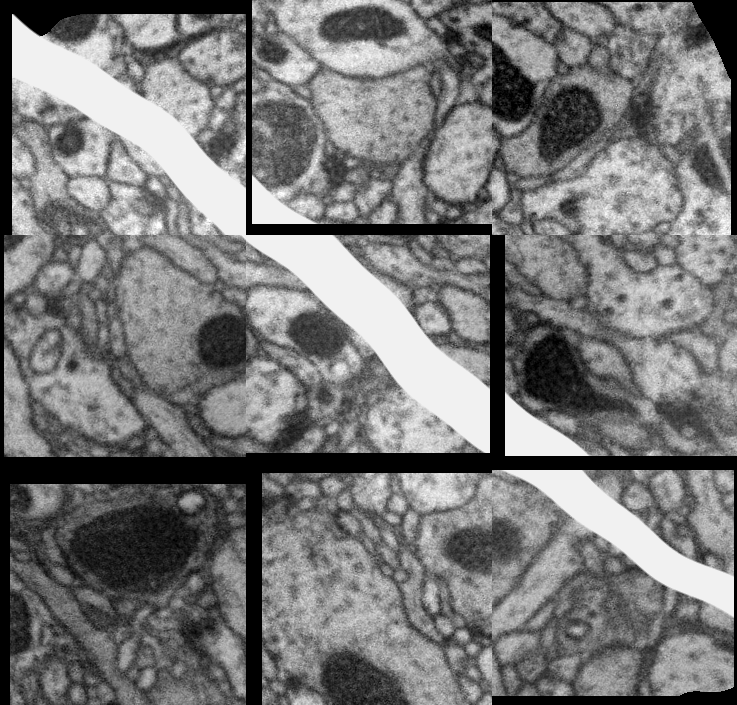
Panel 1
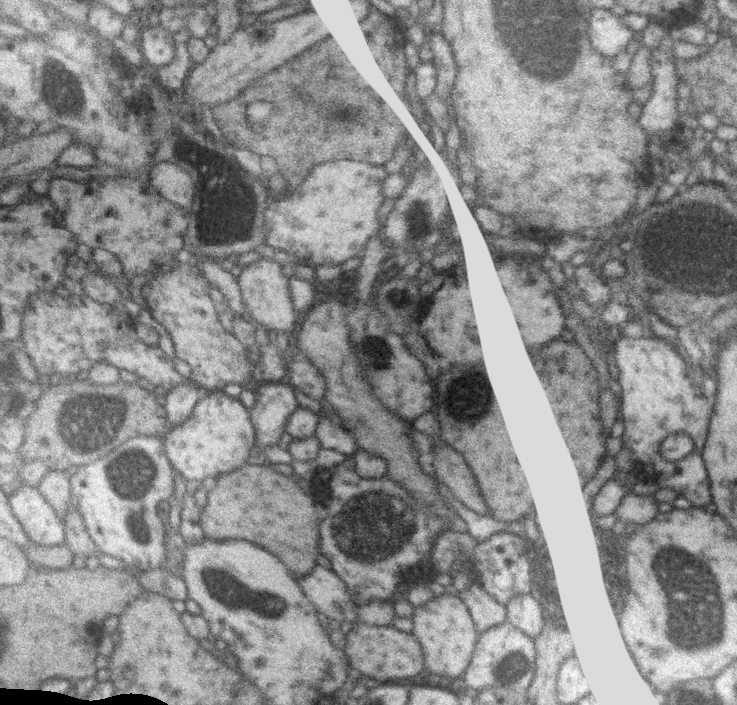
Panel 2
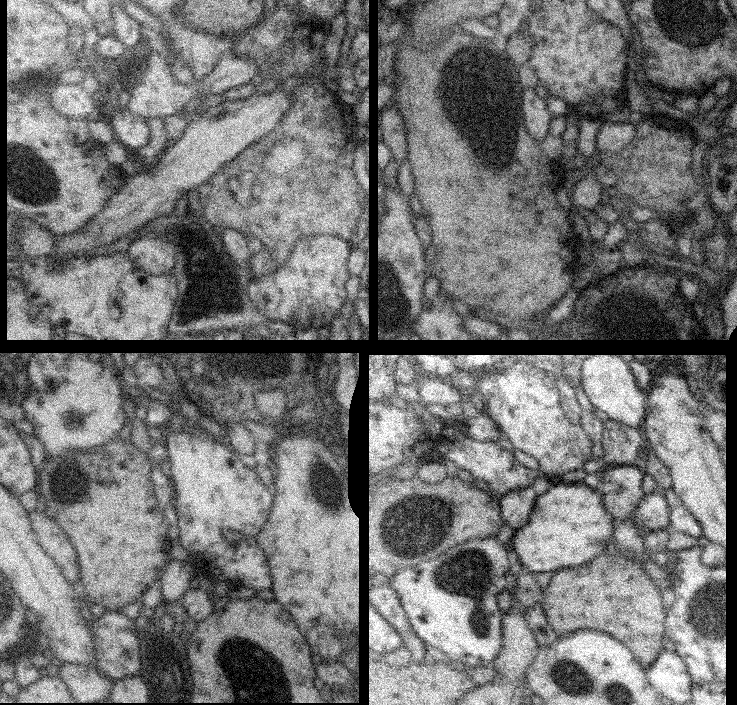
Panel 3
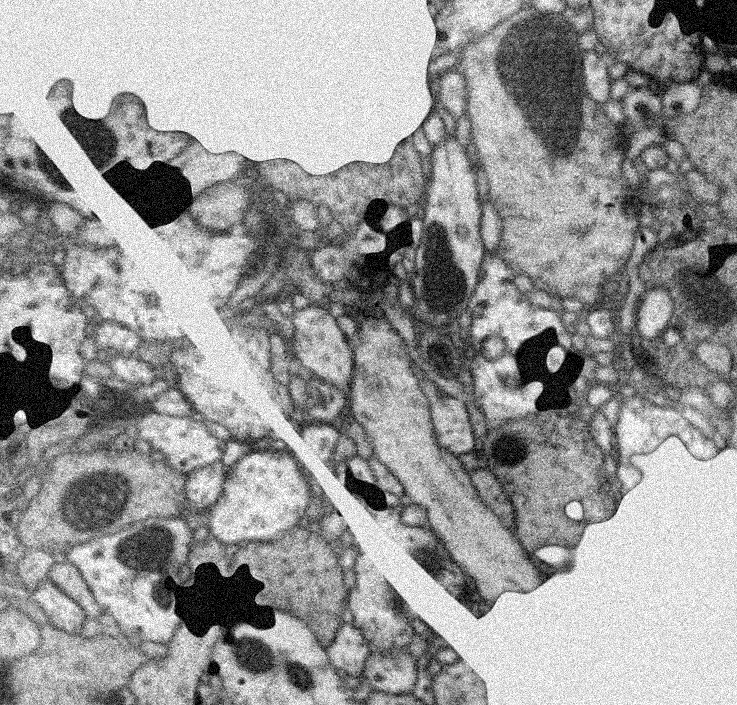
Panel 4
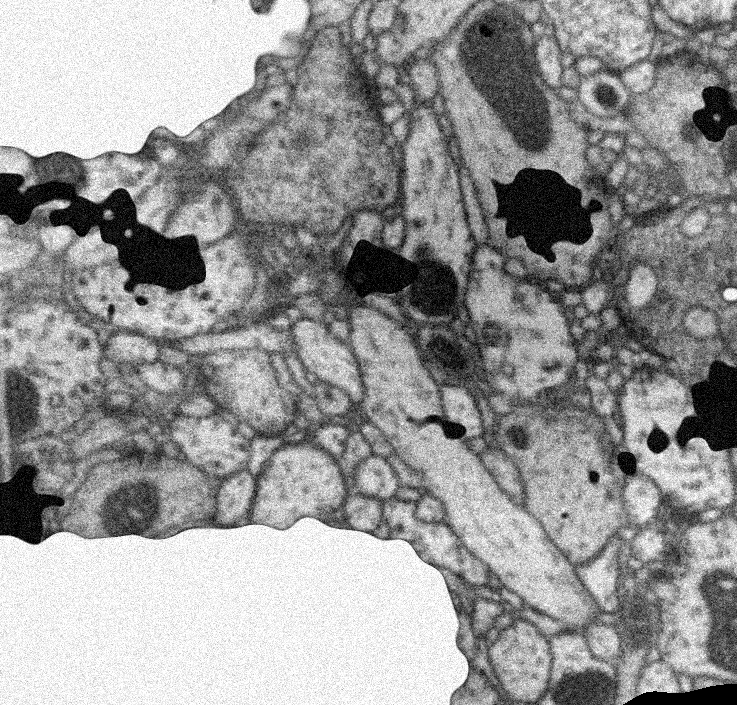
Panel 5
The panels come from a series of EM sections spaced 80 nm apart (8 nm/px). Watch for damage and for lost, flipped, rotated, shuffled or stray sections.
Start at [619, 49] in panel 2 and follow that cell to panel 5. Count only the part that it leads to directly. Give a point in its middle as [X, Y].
[549, 51]

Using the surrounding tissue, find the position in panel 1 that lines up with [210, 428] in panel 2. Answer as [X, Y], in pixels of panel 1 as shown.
[462, 164]

